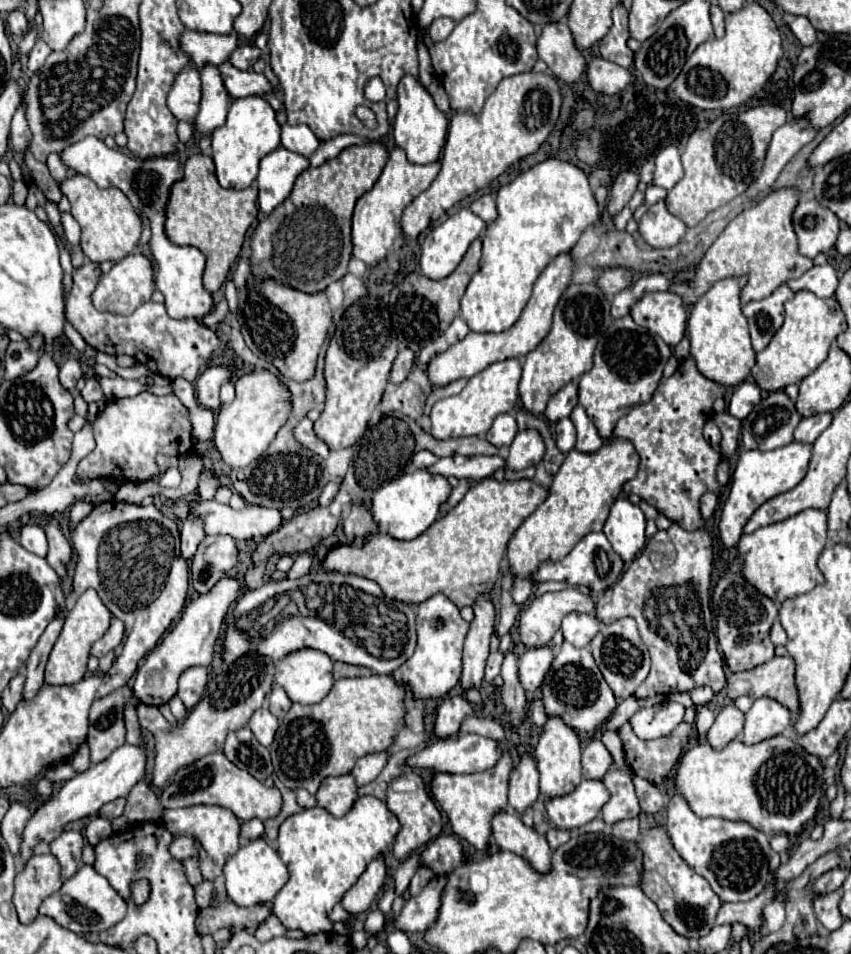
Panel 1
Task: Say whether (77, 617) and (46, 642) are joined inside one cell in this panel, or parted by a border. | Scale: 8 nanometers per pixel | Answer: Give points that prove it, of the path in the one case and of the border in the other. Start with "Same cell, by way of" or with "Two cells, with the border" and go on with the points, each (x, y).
Two cells, with the border (45, 684), (46, 665), (50, 653), (54, 648), (54, 643), (56, 643), (58, 637), (60, 636), (60, 633), (62, 632), (66, 611)

